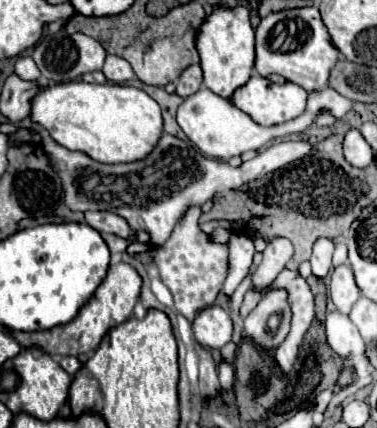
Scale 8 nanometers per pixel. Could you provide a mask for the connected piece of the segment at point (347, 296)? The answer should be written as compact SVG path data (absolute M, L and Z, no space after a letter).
M345 262L331 272L331 282L329 282L329 296L335 304L335 308L343 314L349 314L351 306L359 298L359 286L355 284L355 276L351 272L351 266Z

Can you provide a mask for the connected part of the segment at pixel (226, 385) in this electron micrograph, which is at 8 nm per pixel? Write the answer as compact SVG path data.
M221 362L219 366L219 380L221 380L221 388L223 390L231 390L233 384L235 384L235 370L231 364L227 362Z

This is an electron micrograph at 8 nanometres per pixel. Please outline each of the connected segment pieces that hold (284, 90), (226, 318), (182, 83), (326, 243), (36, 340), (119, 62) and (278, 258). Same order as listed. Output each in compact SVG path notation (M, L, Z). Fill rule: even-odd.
M253 74L251 80L247 80L247 84L243 84L243 88L237 88L233 94L231 94L231 100L229 100L233 106L237 106L239 110L243 110L247 116L251 116L257 124L263 124L263 126L275 126L275 124L283 124L287 120L293 120L297 116L301 116L305 112L305 102L307 102L307 92L293 84L293 82L287 82L287 84L275 84L259 74Z
M209 306L197 314L193 320L193 336L205 348L223 348L231 342L233 320L229 312L221 306Z
M193 64L189 68L183 70L183 74L179 76L177 80L177 94L181 98L187 98L191 94L195 94L203 84L203 72L201 72L201 66L199 64Z
M319 238L313 244L313 254L311 254L311 266L313 266L313 274L317 278L325 278L331 270L331 256L333 256L333 240L329 238Z
M119 262L119 264L109 266L105 280L99 284L99 288L95 290L91 300L87 300L87 304L77 312L75 320L71 320L67 324L59 324L51 330L41 330L41 332L15 332L9 328L5 328L5 332L11 334L21 344L21 348L39 348L51 356L69 354L69 356L77 356L77 358L87 358L89 354L95 352L95 348L99 346L103 336L113 326L125 322L133 314L133 306L139 300L139 290L141 290L141 276L137 274L137 270L125 262Z
M107 54L107 60L105 60L105 66L103 66L103 74L109 82L115 82L115 84L123 84L123 82L129 82L135 72L131 68L131 64L121 58L121 56L115 56L115 54Z
M277 236L275 240L271 240L267 244L267 248L263 250L263 262L259 264L259 268L253 274L253 288L255 290L263 290L267 288L277 272L281 272L285 268L285 264L291 260L293 256L293 244L291 240Z

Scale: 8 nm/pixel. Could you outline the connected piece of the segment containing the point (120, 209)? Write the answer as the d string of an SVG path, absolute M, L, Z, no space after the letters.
M45 128L39 130L39 136L45 156L47 160L51 160L51 168L55 168L61 180L65 204L69 210L115 212L121 218L125 218L127 224L131 224L131 228L141 228L149 232L149 244L155 248L165 244L165 240L173 232L173 226L187 212L187 208L203 206L207 200L213 198L213 194L221 194L231 188L241 188L243 184L285 168L285 164L291 164L311 152L309 142L283 140L259 152L255 158L243 162L241 166L231 166L229 162L213 160L199 154L189 142L183 142L171 134L163 134L155 150L145 160L111 166L95 162L83 152L71 152L63 148L55 140L51 140Z

